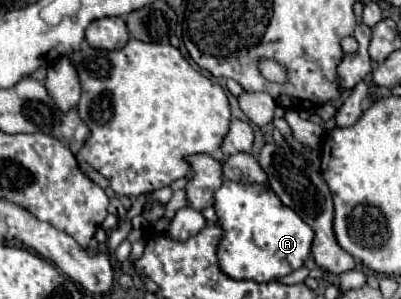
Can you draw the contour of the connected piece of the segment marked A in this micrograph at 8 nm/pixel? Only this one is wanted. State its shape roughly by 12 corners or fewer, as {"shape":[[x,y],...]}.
{"shape":[[223,179],[219,269],[273,281],[303,267],[313,229],[267,183]]}

